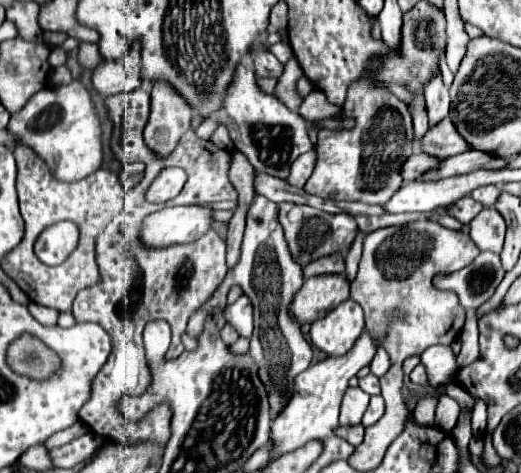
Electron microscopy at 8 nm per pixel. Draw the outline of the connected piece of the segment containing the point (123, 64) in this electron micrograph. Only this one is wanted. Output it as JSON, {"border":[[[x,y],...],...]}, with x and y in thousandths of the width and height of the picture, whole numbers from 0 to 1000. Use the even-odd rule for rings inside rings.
{"border":[[[259,85],[244,114],[221,131],[194,131],[179,152],[179,182],[202,203],[251,195],[271,182],[267,156],[267,89]]]}

